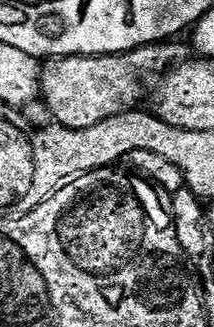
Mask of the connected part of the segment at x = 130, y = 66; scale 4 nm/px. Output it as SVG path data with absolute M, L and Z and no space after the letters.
M182 41L149 43L135 51L121 51L119 55L60 55L41 64L41 98L52 109L54 123L67 131L88 129L106 121L108 117L133 111L142 99L142 86L149 75L161 76L171 67L189 60L191 48Z

